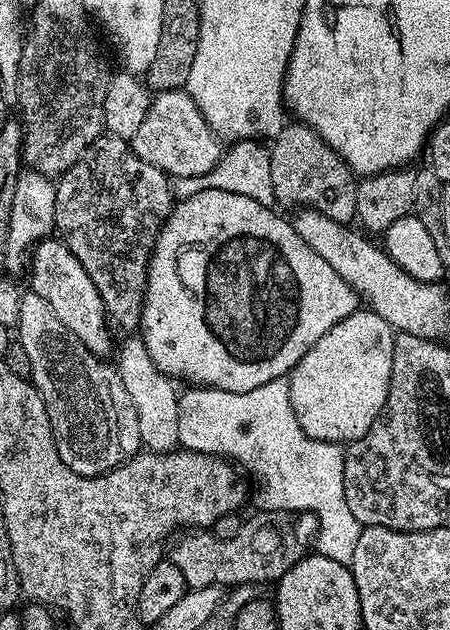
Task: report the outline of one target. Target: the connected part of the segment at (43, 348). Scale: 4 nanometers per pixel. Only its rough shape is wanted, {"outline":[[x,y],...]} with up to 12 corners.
{"outline":[[23,293],[16,338],[60,460],[97,478],[143,449],[117,369]]}

